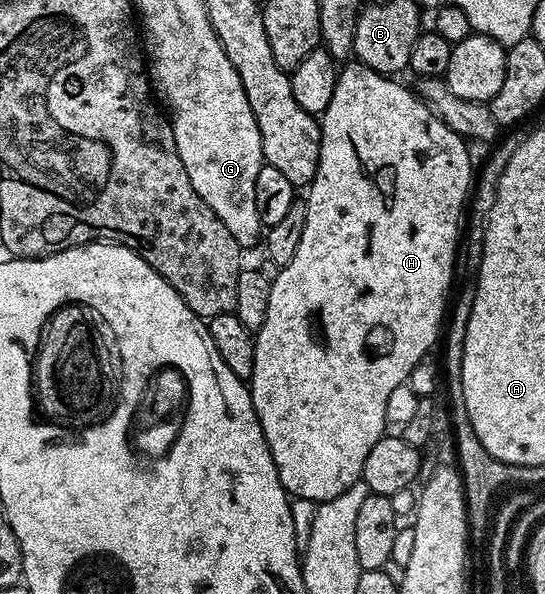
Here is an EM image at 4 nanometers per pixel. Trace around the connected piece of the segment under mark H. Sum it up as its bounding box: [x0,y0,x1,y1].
[249,60,473,504]

